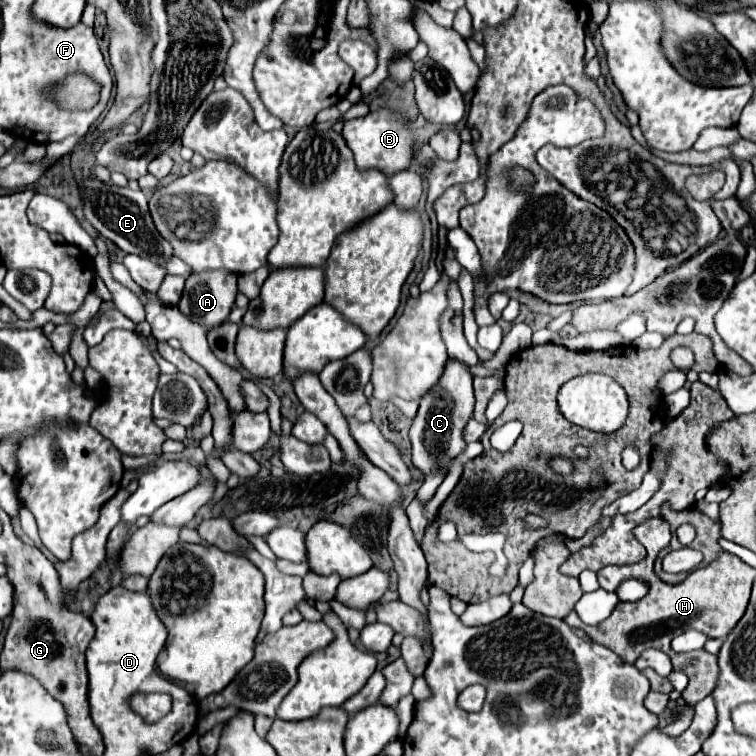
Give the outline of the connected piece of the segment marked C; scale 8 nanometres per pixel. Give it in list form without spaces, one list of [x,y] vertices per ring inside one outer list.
[[[448,360],[446,374],[442,374],[442,382],[422,398],[418,414],[410,428],[410,442],[412,442],[412,462],[422,472],[430,470],[444,470],[448,472],[448,460],[462,454],[466,442],[462,440],[462,430],[466,422],[472,418],[474,410],[474,390],[472,390],[472,376],[468,366],[456,360]]]

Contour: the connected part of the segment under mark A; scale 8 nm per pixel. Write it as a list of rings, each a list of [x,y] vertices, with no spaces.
[[[226,270],[192,274],[186,280],[184,294],[176,306],[192,322],[212,330],[228,320],[228,314],[234,308],[236,292],[236,274]]]

